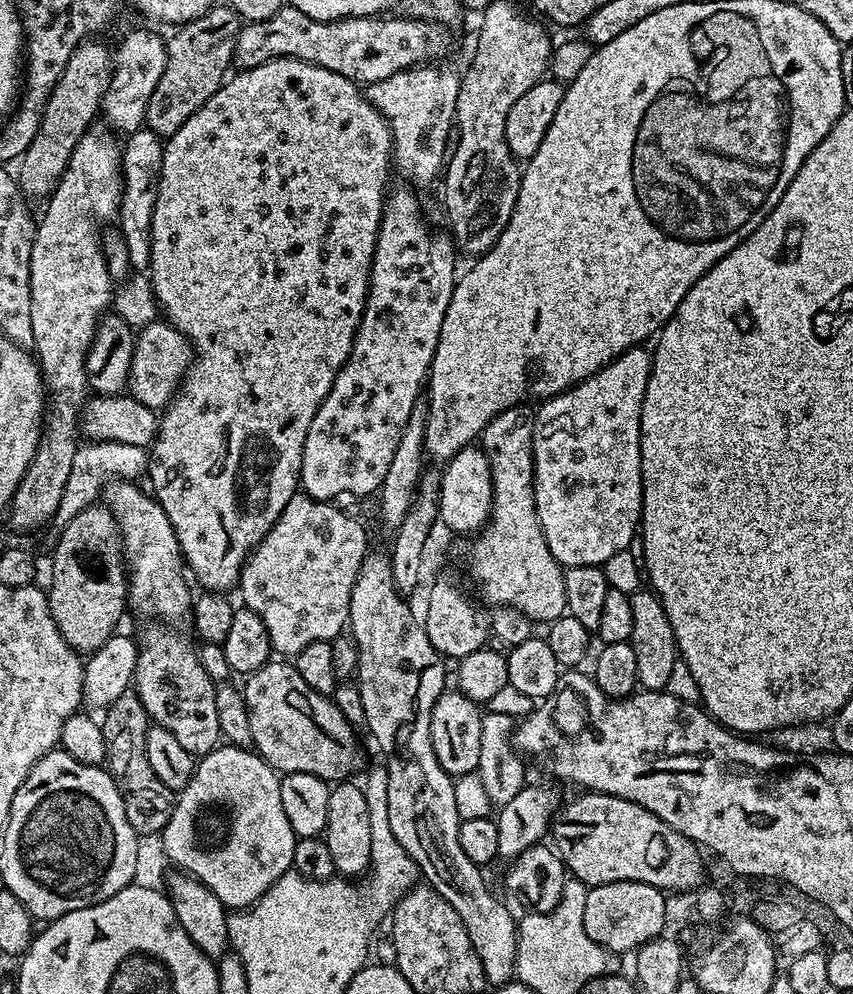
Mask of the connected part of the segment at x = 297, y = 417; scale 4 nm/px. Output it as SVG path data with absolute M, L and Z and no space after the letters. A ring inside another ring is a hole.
M293 56L274 58L270 62L262 62L262 66L246 68L237 71L235 74L237 75L236 77L233 75L231 78L225 79L218 91L197 112L190 114L190 118L186 118L186 122L182 122L182 126L178 126L178 130L173 136L167 137L164 144L160 181L158 182L158 198L154 202L152 262L150 265L150 277L157 305L162 309L167 323L188 337L188 341L191 342L194 349L194 359L192 367L189 368L188 374L184 378L184 383L179 385L179 395L173 399L167 408L163 409L162 415L159 417L160 431L156 433L156 442L150 449L150 463L147 467L146 476L152 479L153 489L151 488L151 491L154 493L154 499L164 507L166 514L170 518L170 522L174 526L174 534L178 538L180 555L184 557L187 571L191 573L194 580L194 575L196 575L196 580L201 584L199 586L201 589L223 593L227 593L229 591L228 588L235 589L239 585L240 572L244 569L244 562L247 560L249 554L252 553L252 549L258 547L262 538L266 538L266 534L274 526L274 522L282 514L282 510L286 510L286 502L290 502L290 498L294 498L298 494L302 454L304 453L306 434L310 430L310 422L314 418L314 414L318 414L318 406L322 406L326 394L330 394L332 383L336 377L336 371L342 367L350 354L352 343L356 337L356 331L360 325L360 316L364 313L364 303L368 297L368 283L370 282L370 270L372 269L372 259L374 258L374 250L376 249L376 239L380 233L380 223L384 217L386 197L390 192L390 187L388 188L388 171L394 168L392 132L388 123L375 106L368 101L367 95L362 91L361 85L356 84L350 78L342 78L342 74L334 74L322 66L314 66L310 62L299 60Z

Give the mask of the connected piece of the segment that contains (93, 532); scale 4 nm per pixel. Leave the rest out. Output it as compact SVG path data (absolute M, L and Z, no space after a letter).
M91 506L82 510L68 525L61 527L58 534L60 534L60 541L52 552L52 581L46 584L50 614L62 638L75 652L91 654L114 635L120 615L126 612L128 585L126 568L122 563L118 525L111 512L100 506Z

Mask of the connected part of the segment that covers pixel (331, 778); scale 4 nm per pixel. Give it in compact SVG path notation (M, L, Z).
M273 658L242 684L250 718L251 747L277 773L314 774L325 782L340 782L356 768L353 725L338 710L335 699L321 696L298 674L295 663Z

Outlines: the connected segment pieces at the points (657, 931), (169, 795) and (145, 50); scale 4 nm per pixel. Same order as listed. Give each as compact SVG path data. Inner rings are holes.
M619 880L589 887L582 926L598 946L619 954L635 953L663 933L665 897L661 889L633 880Z
M135 691L123 692L106 709L102 716L104 741L106 742L106 768L117 784L125 801L131 806L126 808L130 826L141 837L163 833L166 822L174 807L173 789L158 782L158 774L150 770L150 758L146 758L146 734L150 727L147 710L142 706ZM136 807L136 808L134 808Z
M148 28L134 29L121 42L120 49L115 49L112 81L108 84L102 105L102 116L108 119L109 129L117 133L131 134L145 127L150 94L154 94L154 86L158 86L162 70L166 70L167 53L168 45L165 37L163 35L160 37L158 33L151 32Z

